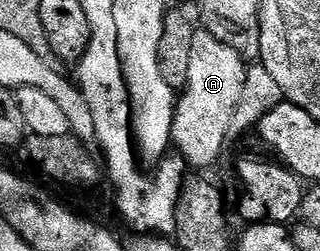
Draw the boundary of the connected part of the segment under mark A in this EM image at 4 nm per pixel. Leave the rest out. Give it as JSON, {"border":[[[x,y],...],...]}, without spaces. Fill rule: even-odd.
{"border":[[[196,29],[193,36],[192,60],[187,84],[175,103],[173,120],[174,149],[190,165],[211,166],[223,154],[223,145],[231,134],[233,108],[241,97],[241,84],[245,84],[247,66],[245,60],[229,46],[217,40],[208,30]]]}

